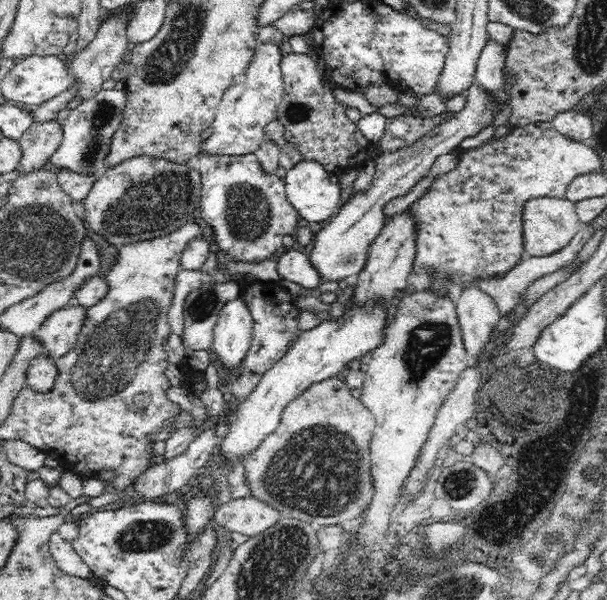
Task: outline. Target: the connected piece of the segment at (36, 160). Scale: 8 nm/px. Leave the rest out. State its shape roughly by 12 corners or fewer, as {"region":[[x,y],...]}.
{"region":[[36,122],[22,134],[21,173],[42,169],[63,124]]}

